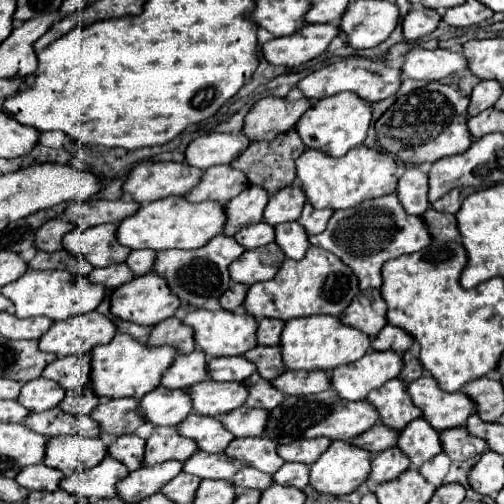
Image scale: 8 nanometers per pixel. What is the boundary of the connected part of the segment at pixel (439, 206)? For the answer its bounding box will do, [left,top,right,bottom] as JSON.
[431,188,461,214]

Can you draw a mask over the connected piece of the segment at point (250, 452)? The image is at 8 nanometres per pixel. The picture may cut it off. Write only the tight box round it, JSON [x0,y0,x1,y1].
[225,436,283,474]

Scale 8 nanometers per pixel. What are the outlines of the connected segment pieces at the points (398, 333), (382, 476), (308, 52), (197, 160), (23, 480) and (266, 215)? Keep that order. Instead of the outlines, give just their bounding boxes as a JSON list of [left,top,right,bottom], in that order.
[[371,324,413,354],[369,448,409,484],[263,24,339,66],[185,134,249,170],[15,464,63,492],[263,184,305,226]]

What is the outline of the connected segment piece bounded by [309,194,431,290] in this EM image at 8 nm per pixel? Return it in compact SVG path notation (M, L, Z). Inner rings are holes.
M387 194L375 200L365 200L355 208L335 210L327 228L321 234L309 236L309 242L339 256L343 264L347 264L355 272L359 288L367 290L381 288L381 266L387 260L397 258L401 254L423 250L431 242L431 236L427 232L425 222L419 216L411 216L403 210L403 206L397 200L397 194Z

